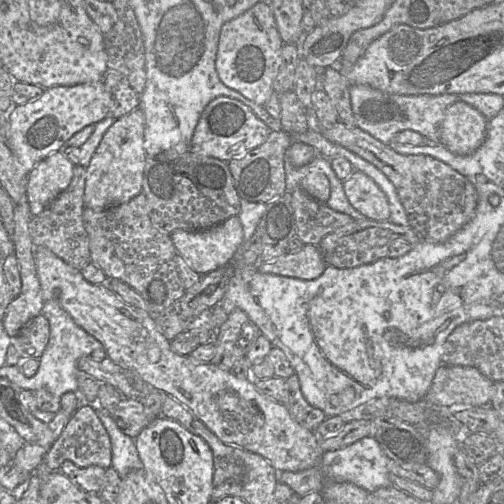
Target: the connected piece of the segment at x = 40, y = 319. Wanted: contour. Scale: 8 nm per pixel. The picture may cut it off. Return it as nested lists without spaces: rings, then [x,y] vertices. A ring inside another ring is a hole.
[[[41,313],[29,320],[20,330],[19,334],[12,338],[12,345],[17,349],[21,362],[29,359],[40,359],[50,337],[50,326],[47,318]]]

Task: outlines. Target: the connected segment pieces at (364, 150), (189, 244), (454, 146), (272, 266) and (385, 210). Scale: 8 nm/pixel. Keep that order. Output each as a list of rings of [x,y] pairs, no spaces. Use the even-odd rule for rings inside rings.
[[[338,121],[332,127],[320,129],[331,142],[341,145],[381,170],[396,187],[399,198],[409,218],[409,225],[419,236],[429,242],[443,243],[462,229],[474,216],[478,196],[474,185],[458,171],[429,155],[402,155],[389,144],[384,144],[359,127],[348,127]]]
[[[238,216],[205,230],[176,230],[170,238],[178,254],[200,275],[226,265],[244,241]]]
[[[459,101],[449,106],[441,126],[441,144],[457,155],[468,155],[485,140],[488,120],[471,105]]]
[[[304,245],[300,251],[284,255],[260,264],[257,270],[264,274],[313,280],[320,277],[327,267],[319,247]]]
[[[361,171],[354,172],[343,180],[343,187],[349,203],[367,219],[388,221],[390,206],[386,194],[376,182]]]

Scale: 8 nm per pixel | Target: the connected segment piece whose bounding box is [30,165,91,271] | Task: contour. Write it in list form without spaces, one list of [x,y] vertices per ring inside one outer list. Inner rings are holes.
[[[75,165],[70,185],[40,214],[32,216],[30,234],[34,246],[49,249],[57,257],[78,271],[91,263],[89,237],[83,223],[86,169]]]

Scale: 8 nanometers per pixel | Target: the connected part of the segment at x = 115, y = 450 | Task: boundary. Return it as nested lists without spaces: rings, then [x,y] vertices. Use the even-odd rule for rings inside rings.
[[[94,403],[88,404],[97,411],[99,419],[110,437],[112,453],[111,467],[117,471],[121,479],[132,471],[144,469],[135,446],[135,440],[124,434],[110,414],[99,405]]]

